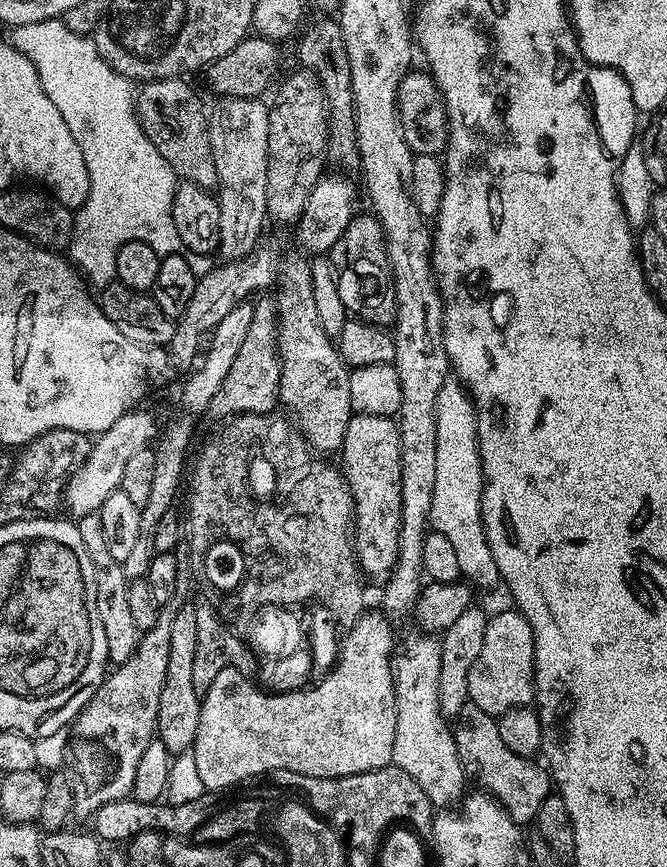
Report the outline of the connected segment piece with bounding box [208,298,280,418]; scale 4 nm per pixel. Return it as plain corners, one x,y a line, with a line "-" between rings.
276,300
255,301
254,318
250,322
250,330
246,330
246,339
238,349
234,358
234,366
230,366
230,374
226,374
222,386
218,386
218,394
210,402
208,412
211,415
235,418
248,414
272,414
277,411
280,398
280,352
276,348

